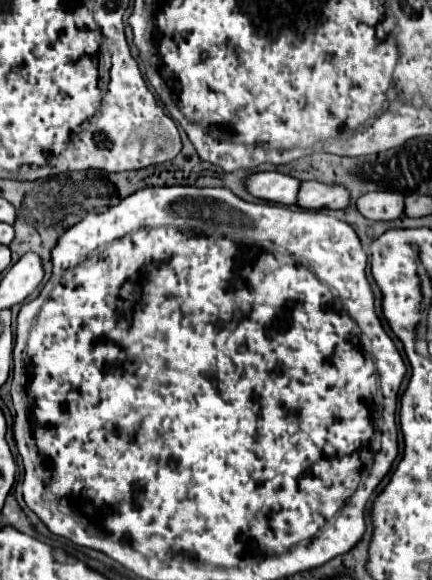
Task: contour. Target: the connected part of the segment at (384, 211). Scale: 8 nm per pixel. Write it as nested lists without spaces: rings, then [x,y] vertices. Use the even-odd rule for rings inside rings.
[[[372,192],[356,200],[356,210],[368,220],[396,220],[404,212],[404,196],[394,192]]]

